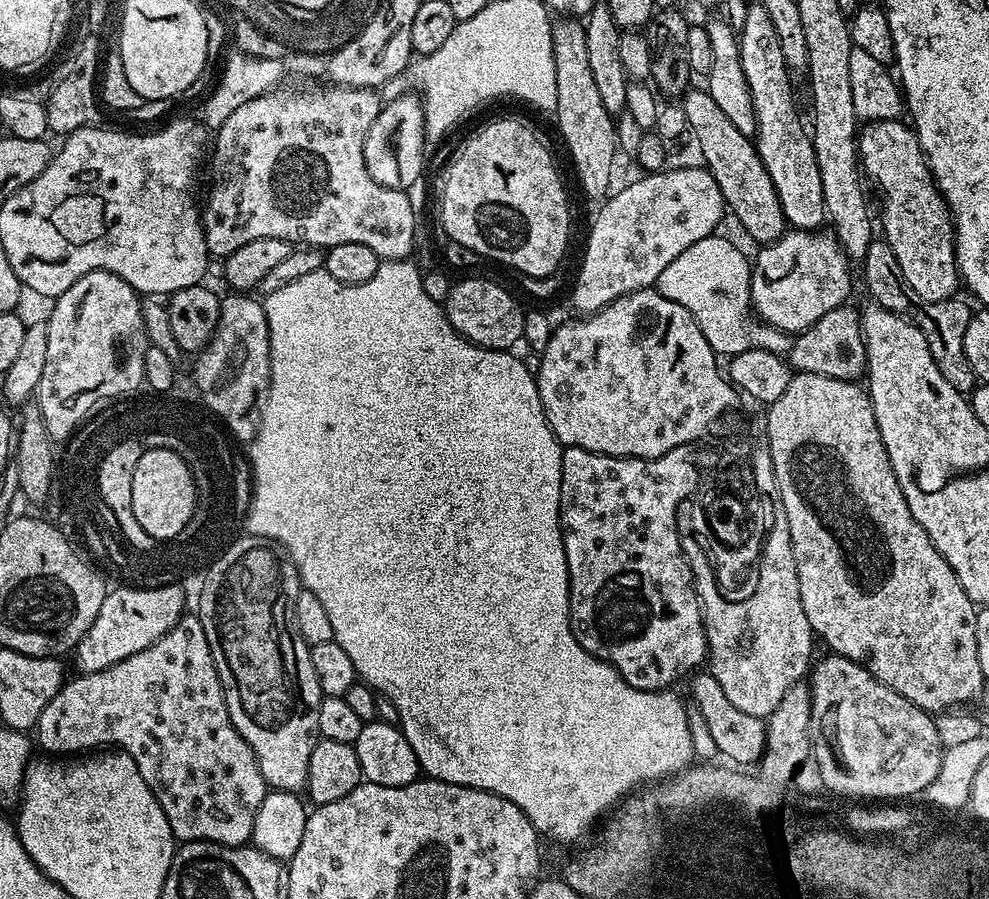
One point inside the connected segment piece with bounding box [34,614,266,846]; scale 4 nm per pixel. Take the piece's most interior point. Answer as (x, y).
(164, 706)

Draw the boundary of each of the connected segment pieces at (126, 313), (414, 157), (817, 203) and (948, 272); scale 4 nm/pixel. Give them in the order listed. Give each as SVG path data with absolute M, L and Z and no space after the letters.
M91 272L70 290L55 297L52 313L46 317L48 326L48 341L46 342L46 363L42 370L42 378L36 391L40 415L45 424L45 430L53 441L67 441L78 426L78 421L85 408L94 403L96 397L105 393L120 392L121 389L132 388L141 382L144 376L146 350L150 347L146 322L140 309L141 297L129 284L114 272Z
M419 95L396 96L381 107L374 126L366 134L364 161L374 182L387 188L411 189L411 184L424 172L424 106Z
M752 2L745 10L744 21L738 24L738 37L742 70L749 84L756 115L756 152L762 158L762 166L766 166L766 174L770 174L770 182L774 182L784 219L796 230L819 229L826 217L818 158L814 158L809 129L805 121L804 124L800 121L800 112L792 97L792 84L788 81L790 69L784 61L774 22L770 22L770 14L766 14L766 10L758 2Z
M903 119L874 120L865 123L858 132L858 155L863 171L880 187L884 195L884 232L890 250L901 268L902 278L919 300L929 300L936 304L940 300L951 300L957 295L956 287L961 287L960 269L956 264L956 241L954 239L954 221L948 209L944 195L936 187L928 161L920 143L916 141L915 131Z

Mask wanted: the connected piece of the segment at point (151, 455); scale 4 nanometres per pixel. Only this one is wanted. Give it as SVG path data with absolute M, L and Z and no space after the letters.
M169 449L146 450L134 464L134 487L132 490L134 518L146 534L169 536L176 532L192 508L192 485L188 479L186 462Z

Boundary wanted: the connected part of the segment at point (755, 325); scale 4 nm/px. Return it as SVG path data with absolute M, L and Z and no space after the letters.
M720 235L699 239L670 262L657 280L657 291L691 310L717 355L733 356L750 349L770 350L776 355L789 353L795 337L772 325L762 325L752 313L749 257L747 260L732 241Z

